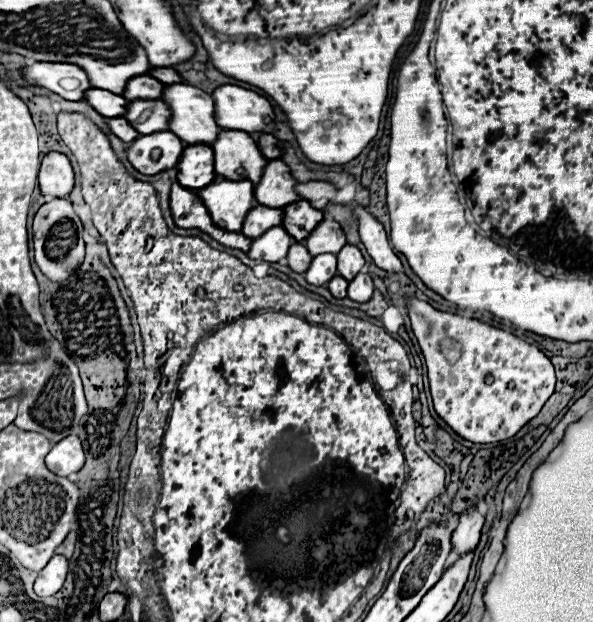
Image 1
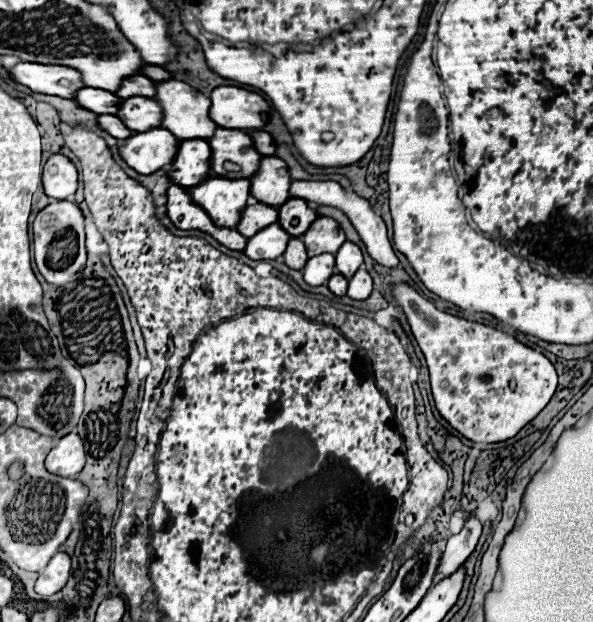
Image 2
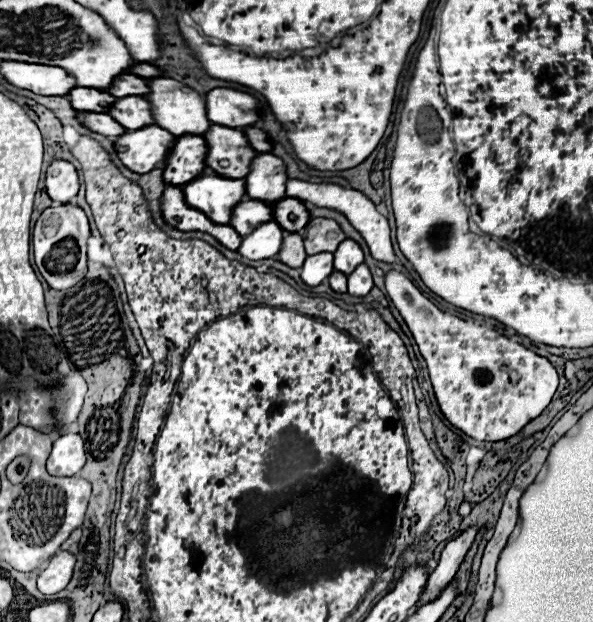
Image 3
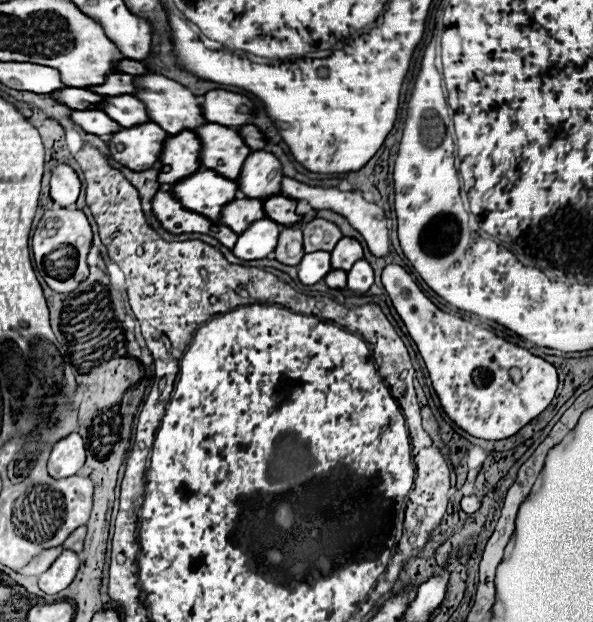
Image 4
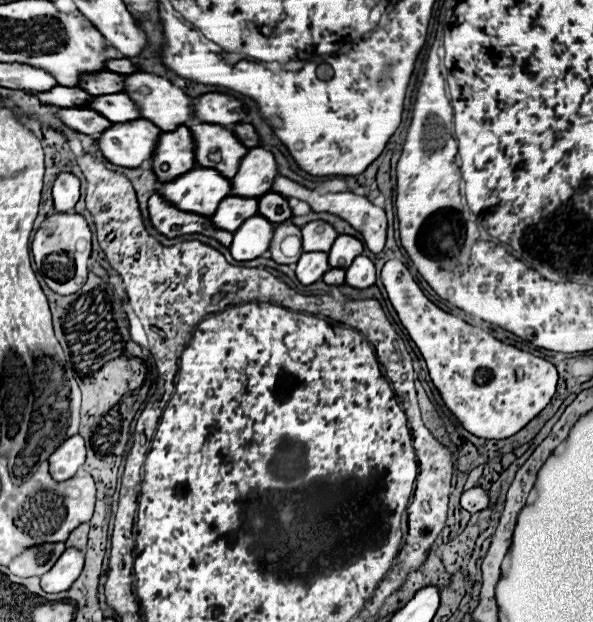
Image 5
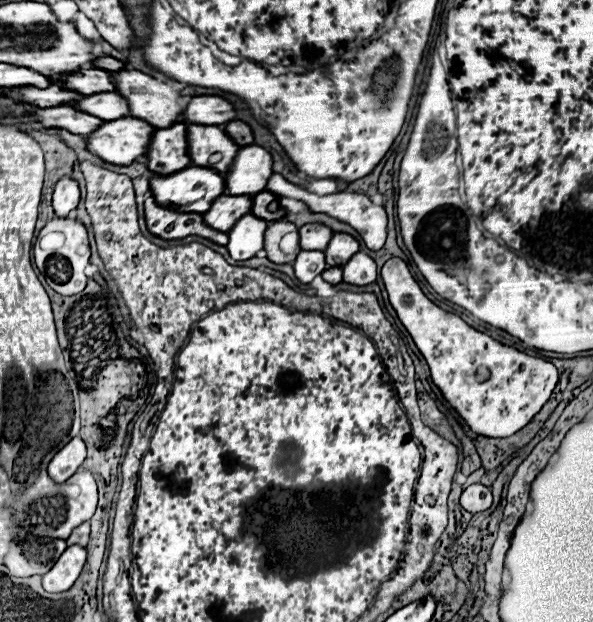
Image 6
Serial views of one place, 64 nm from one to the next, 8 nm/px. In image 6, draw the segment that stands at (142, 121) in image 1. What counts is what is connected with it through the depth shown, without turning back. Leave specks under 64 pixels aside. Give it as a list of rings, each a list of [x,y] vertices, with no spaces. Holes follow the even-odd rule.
[[[100,92],[92,96],[82,96],[78,100],[72,100],[70,106],[80,112],[92,114],[100,120],[118,120],[120,116],[130,116],[128,104],[116,92]]]

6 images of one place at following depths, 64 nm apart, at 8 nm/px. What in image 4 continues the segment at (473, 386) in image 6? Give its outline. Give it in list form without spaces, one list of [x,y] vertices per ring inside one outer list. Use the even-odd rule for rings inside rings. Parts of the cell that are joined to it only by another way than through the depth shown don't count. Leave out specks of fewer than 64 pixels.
[[[388,264],[382,270],[382,284],[384,284],[396,312],[400,314],[402,322],[406,324],[408,334],[416,342],[420,356],[426,362],[432,386],[440,398],[442,408],[462,430],[466,430],[474,438],[482,438],[482,440],[504,440],[504,438],[514,436],[518,430],[522,430],[530,420],[534,420],[540,412],[544,412],[550,406],[550,402],[556,394],[556,386],[558,386],[558,374],[550,362],[530,354],[524,348],[518,348],[518,346],[498,338],[490,330],[484,330],[484,328],[470,324],[458,316],[438,310],[420,292],[420,288],[412,280],[412,276],[398,264]]]

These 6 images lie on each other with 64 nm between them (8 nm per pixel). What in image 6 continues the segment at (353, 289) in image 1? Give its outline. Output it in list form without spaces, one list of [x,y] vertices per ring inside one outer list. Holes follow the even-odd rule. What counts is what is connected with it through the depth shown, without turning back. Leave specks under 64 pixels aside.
[[[356,252],[344,266],[342,266],[342,272],[344,272],[344,282],[348,284],[356,284],[356,286],[366,286],[370,282],[376,280],[378,276],[378,270],[376,270],[376,262],[362,254],[362,252]]]

